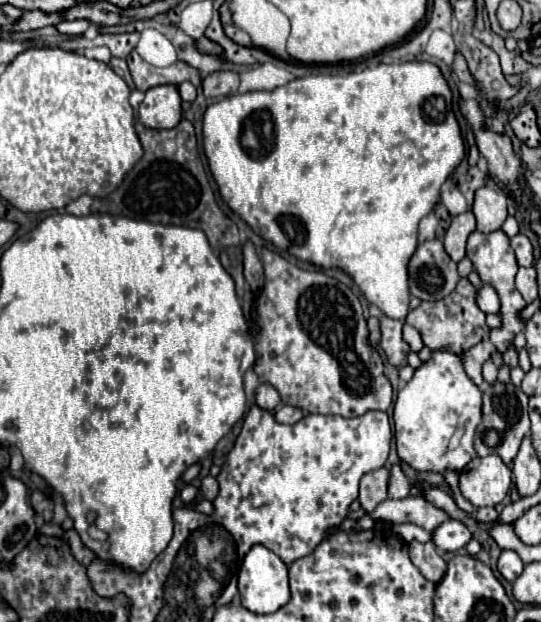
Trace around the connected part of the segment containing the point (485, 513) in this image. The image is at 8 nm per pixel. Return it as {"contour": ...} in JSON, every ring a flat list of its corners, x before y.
{"contour":[[483,506,483,508,477,508,477,512,475,512,475,518,479,520,479,522,495,522,497,520,497,510,495,508,491,508,491,506]]}

